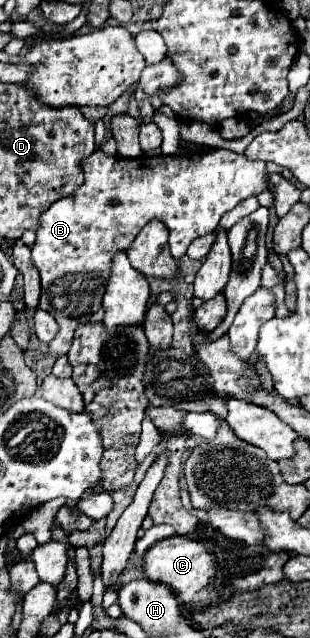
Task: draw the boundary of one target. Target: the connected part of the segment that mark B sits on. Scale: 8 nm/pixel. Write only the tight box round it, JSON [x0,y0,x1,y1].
[32,149,268,357]

